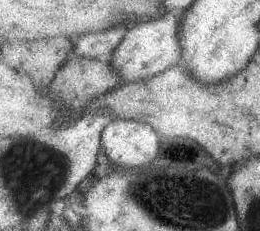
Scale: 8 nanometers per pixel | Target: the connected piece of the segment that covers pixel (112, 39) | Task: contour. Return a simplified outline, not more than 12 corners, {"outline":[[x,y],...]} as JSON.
{"outline":[[120,24],[83,34],[74,53],[109,59],[129,29]]}

